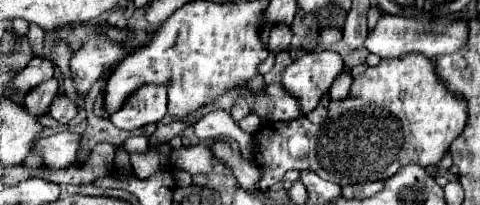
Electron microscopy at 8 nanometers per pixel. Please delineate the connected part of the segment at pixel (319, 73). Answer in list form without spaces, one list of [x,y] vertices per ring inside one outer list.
[[[306,52],[284,70],[282,84],[300,100],[300,110],[308,114],[330,90],[332,82],[342,72],[342,66],[338,52]]]

